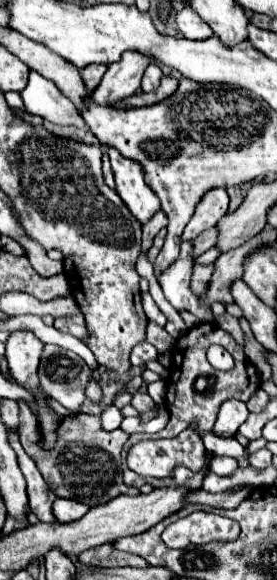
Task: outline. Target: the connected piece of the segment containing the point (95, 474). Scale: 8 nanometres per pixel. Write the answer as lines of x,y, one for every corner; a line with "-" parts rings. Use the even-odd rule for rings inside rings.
20,401
20,443
24,451
34,459
40,475
48,483
48,487
56,493
56,497
74,499
86,503
90,507
106,503
118,495
136,495
136,489
130,489
122,481
120,471
120,451
126,443
128,435
120,429
104,431
100,417
78,413
74,419
64,419
58,427
58,443
52,451
44,451
38,445
38,425
34,413
28,409
24,401

